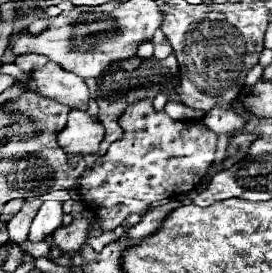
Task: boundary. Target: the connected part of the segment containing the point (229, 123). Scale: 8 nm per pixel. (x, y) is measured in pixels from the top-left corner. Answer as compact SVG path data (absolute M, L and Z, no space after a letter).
M214 108L205 114L203 124L215 134L237 134L247 126L247 120L233 108Z

